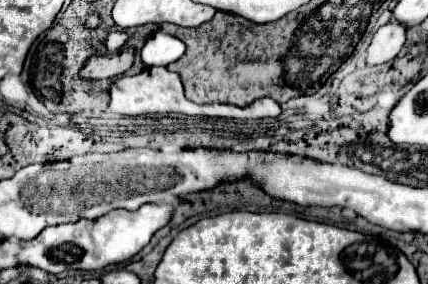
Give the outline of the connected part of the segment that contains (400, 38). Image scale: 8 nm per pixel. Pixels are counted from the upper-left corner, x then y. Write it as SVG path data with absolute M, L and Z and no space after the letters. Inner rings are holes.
M390 20L382 28L378 28L378 32L374 34L374 38L368 46L366 64L368 66L378 66L378 64L390 62L392 58L398 56L404 42L406 42L406 28L400 22Z

